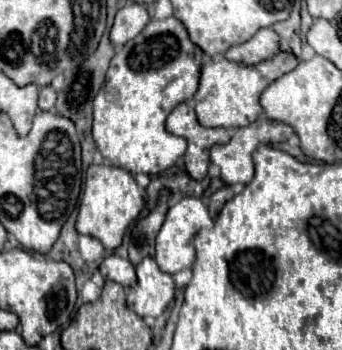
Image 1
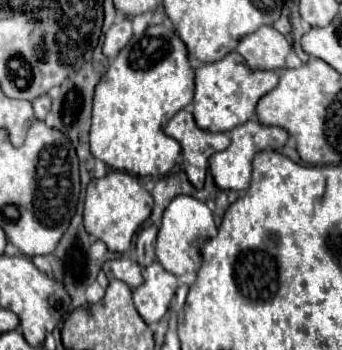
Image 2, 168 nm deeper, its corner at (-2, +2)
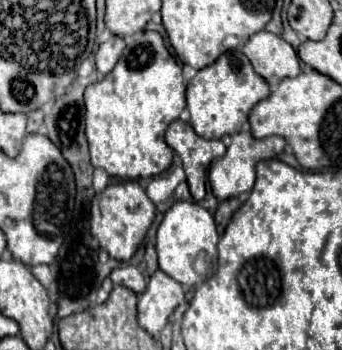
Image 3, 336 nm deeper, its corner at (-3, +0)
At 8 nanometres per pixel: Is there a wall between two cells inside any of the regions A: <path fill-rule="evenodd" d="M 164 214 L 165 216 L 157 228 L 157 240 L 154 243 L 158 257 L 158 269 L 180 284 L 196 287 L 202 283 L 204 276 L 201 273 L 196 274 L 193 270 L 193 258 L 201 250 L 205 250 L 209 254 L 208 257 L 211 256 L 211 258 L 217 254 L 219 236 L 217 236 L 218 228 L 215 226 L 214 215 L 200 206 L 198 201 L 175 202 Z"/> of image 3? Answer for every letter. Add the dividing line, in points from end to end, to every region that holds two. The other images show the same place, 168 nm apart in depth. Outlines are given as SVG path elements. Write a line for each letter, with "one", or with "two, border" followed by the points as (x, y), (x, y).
A: one

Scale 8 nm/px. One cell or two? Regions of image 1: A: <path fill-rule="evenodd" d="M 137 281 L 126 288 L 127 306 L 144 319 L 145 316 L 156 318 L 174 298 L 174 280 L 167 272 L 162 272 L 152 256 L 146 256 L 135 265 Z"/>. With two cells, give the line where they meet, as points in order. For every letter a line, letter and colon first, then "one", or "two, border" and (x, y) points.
A: one

